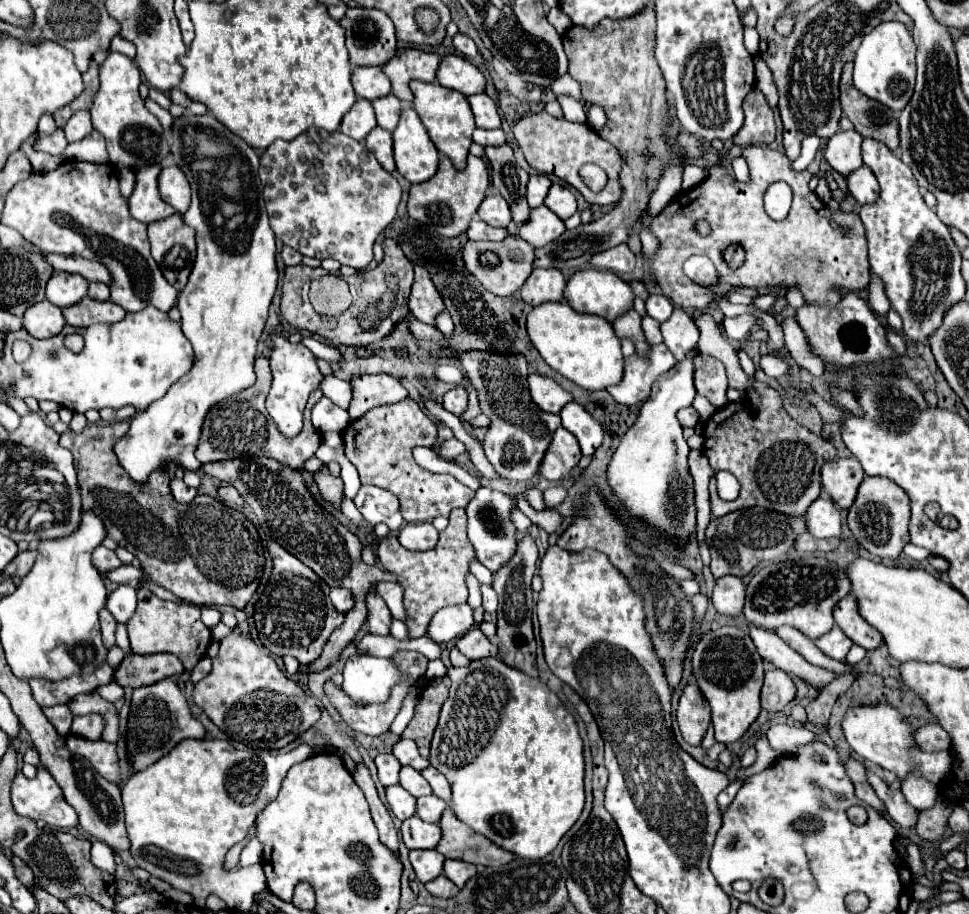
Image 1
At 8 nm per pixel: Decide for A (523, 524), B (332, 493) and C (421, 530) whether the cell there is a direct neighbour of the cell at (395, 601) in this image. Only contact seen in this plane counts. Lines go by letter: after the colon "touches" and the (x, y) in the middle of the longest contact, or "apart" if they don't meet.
A: apart
B: apart
C: apart

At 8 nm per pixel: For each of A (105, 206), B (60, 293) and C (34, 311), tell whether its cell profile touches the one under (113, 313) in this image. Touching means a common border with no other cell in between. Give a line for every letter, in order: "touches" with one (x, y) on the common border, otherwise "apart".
A: touches (119, 305)
B: touches (75, 303)
C: touches (63, 316)

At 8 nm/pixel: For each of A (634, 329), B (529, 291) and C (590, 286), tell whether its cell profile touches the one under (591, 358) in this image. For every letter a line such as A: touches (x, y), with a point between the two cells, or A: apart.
A: touches (614, 331)
B: touches (547, 301)
C: touches (586, 313)

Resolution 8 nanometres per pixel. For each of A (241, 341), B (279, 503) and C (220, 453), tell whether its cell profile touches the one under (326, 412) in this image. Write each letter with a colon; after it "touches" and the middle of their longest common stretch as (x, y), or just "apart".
A: apart
B: apart
C: touches (314, 425)

